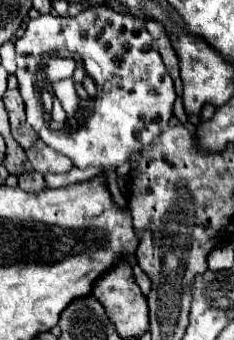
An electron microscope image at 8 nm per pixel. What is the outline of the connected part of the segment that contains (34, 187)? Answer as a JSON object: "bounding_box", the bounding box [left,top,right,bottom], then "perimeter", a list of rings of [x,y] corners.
{"bounding_box":[19,172,45,192],"perimeter":[[[25,172],[19,176],[19,188],[27,192],[41,192],[45,190],[45,180],[39,172]]]}

